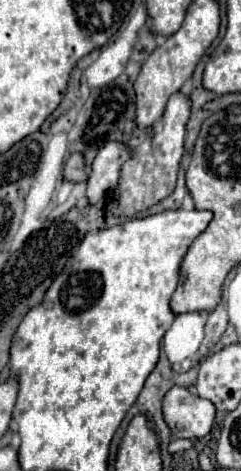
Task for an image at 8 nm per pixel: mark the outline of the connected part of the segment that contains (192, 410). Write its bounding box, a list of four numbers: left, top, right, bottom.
[163,386,215,438]

